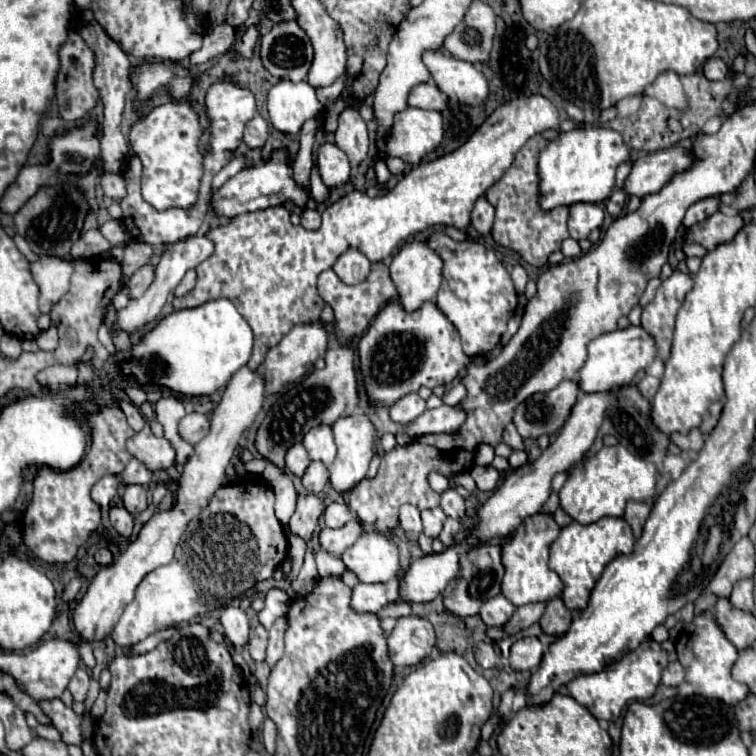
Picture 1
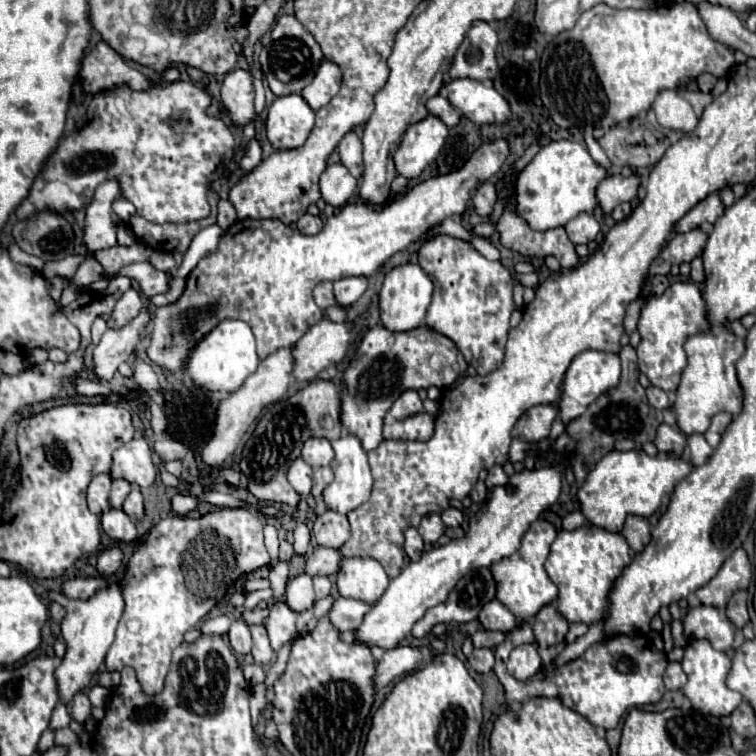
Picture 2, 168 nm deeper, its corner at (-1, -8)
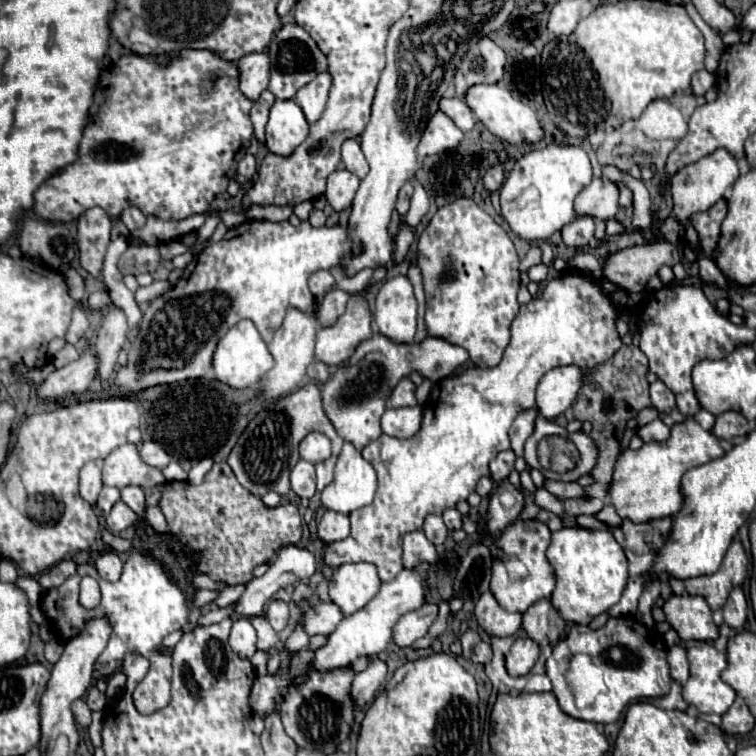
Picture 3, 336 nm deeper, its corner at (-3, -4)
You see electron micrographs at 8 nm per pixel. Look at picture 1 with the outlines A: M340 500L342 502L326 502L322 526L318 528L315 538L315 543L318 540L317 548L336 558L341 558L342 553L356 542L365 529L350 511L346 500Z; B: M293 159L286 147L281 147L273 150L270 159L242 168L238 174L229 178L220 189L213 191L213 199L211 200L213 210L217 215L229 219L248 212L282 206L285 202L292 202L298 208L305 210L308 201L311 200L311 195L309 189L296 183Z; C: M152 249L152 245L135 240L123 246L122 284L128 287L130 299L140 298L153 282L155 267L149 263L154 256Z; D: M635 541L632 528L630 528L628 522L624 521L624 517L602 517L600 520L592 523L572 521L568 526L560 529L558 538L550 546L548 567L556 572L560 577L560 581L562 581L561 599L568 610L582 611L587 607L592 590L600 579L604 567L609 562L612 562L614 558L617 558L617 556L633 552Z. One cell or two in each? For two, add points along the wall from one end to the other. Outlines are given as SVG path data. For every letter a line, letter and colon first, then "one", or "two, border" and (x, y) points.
A: two, border (354, 516), (340, 527), (322, 526)
B: one
C: two, border (149, 263), (142, 265), (124, 283)
D: one

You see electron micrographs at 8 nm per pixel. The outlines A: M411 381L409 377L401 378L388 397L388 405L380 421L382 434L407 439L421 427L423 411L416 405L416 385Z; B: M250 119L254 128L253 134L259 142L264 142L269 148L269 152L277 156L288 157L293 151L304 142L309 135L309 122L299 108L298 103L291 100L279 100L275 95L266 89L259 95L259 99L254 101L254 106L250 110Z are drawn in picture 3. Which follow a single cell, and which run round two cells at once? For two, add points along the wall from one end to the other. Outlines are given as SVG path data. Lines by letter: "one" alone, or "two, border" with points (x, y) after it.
A: two, border (387, 405), (395, 408), (415, 405)
B: two, border (275, 98), (267, 114), (264, 140)

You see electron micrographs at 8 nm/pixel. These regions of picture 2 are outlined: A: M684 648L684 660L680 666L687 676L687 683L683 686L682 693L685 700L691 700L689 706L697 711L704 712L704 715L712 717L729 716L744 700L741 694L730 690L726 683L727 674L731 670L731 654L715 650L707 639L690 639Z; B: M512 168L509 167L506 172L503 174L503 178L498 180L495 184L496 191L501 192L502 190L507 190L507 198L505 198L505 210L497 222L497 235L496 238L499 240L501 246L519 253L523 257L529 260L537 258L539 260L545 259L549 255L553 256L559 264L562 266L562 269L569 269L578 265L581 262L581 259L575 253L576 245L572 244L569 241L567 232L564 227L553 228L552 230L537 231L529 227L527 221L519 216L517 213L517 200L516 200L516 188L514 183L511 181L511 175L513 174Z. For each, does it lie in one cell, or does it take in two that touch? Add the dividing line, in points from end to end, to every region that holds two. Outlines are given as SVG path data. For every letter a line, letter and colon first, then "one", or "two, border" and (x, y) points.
A: one
B: one

